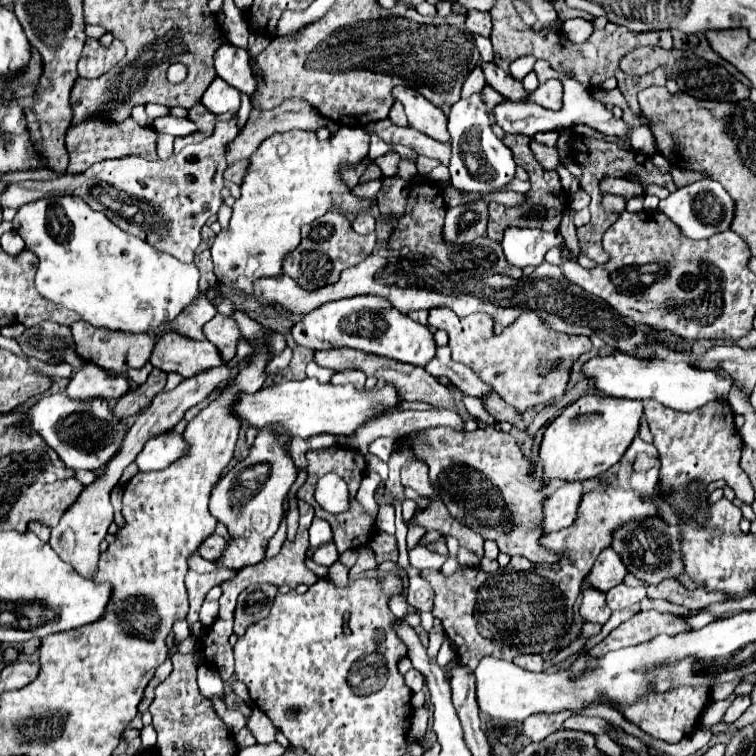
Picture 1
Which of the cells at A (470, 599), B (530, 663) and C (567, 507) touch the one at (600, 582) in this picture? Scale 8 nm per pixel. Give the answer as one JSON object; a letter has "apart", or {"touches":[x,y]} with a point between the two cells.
{"A":{"touches":[593,565]},"B":"apart","C":"apart"}

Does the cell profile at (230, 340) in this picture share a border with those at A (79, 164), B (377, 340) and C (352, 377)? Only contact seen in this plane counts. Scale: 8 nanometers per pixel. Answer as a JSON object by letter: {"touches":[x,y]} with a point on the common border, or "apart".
{"A":"apart","B":"apart","C":"apart"}

